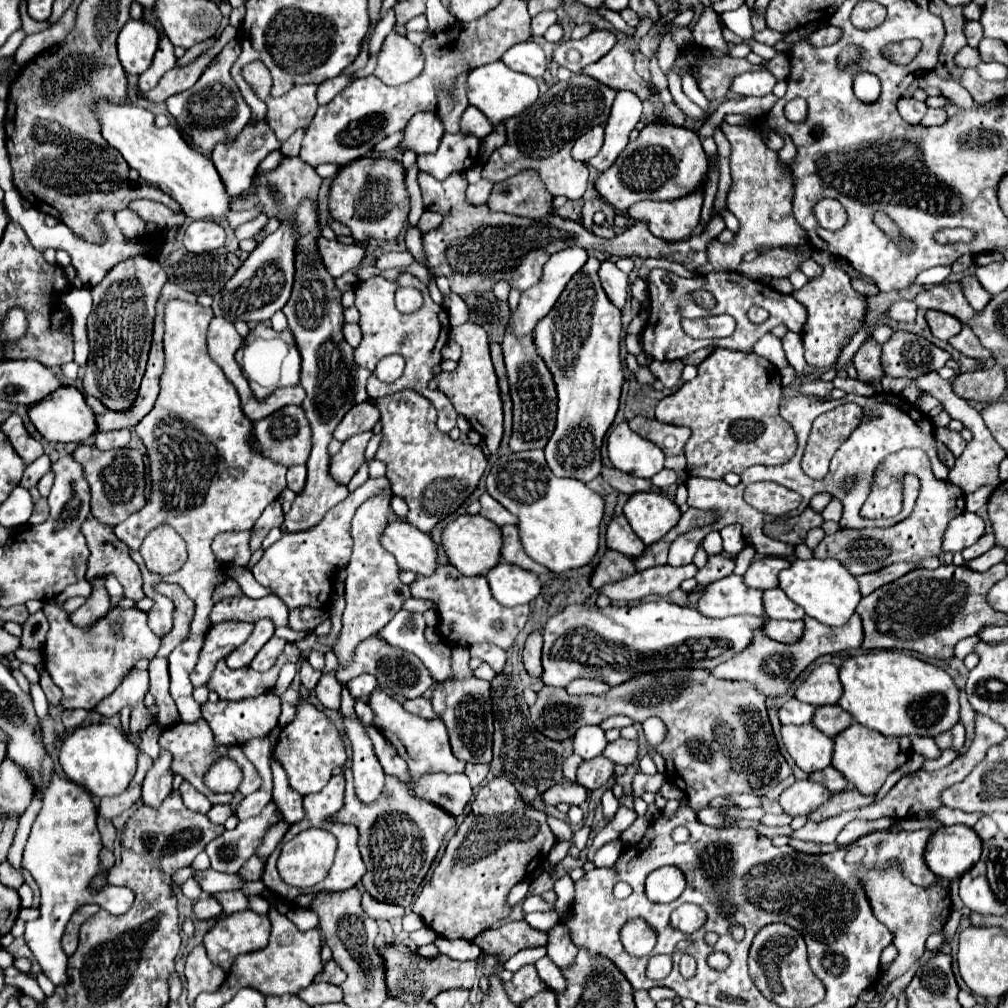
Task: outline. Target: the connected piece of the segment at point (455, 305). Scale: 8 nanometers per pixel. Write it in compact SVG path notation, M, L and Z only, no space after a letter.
M451 293L451 307L447 311L449 311L451 327L465 323L469 319L469 315L471 315L471 309L467 307L467 303L459 295L453 295L453 293Z

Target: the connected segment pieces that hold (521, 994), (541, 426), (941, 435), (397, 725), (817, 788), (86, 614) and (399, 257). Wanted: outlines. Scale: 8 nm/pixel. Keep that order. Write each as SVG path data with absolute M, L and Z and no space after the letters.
M525 965L513 975L511 981L503 981L503 989L507 991L511 1003L519 1007L527 999L535 997L539 991L547 989L547 985L539 979L535 965Z
M507 329L503 341L503 355L513 399L513 435L509 447L511 451L543 449L553 435L557 417L557 395L551 371L547 371L547 365L543 363L543 359L539 359L539 353L535 351L533 333L527 335L527 339L515 339L515 335L511 335L511 329Z
M935 427L935 437L937 437L941 443L945 443L947 449L949 449L955 457L959 457L959 455L965 451L965 447L967 447L965 439L963 439L959 433L949 431L947 427Z
M375 689L371 693L369 705L375 711L375 727L387 737L387 741L397 749L397 753L409 763L409 767L413 767L415 775L421 775L421 773L439 773L439 771L441 773L463 773L465 763L459 761L451 753L447 729L445 729L445 723L441 719L427 721L423 717L411 715L411 713L407 713L403 709L403 705L399 701L391 699L381 689Z
M805 779L795 781L791 787L785 789L779 795L779 805L787 815L797 817L797 815L809 815L811 811L821 807L829 797L831 793L827 791L827 787Z
M99 575L97 579L91 579L91 595L87 597L87 601L75 611L71 613L71 621L79 627L87 627L91 625L93 621L101 619L103 615L107 615L107 611L111 609L111 597L107 593L107 587L105 587L105 577L107 575Z
M401 251L401 253L383 253L379 259L377 259L377 267L379 269L393 269L393 267L405 267L409 263L409 251Z

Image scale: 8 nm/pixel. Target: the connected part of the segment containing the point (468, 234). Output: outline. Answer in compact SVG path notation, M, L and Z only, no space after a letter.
M419 171L418 175L425 207L431 211L443 211L445 215L443 225L423 237L427 263L429 269L435 271L435 275L443 273L445 277L449 277L453 293L459 293L463 297L481 295L497 281L507 281L511 287L527 291L539 281L547 259L555 251L567 247L567 241L575 239L575 231L585 231L585 249L591 255L597 253L599 239L573 219L559 217L557 213L545 215L543 219L515 217L507 213L495 213L487 207L487 203L467 203L465 189L468 181L464 171L452 173L445 181L437 181L423 171Z

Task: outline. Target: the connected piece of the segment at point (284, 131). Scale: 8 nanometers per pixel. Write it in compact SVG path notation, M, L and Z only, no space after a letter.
M317 85L293 87L287 95L275 101L267 101L265 121L275 131L279 141L289 139L299 127L305 127L311 123L319 107L315 103L315 91L317 91Z

